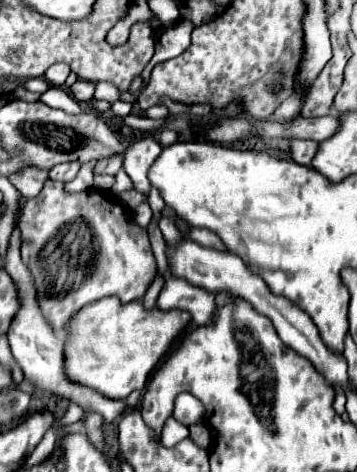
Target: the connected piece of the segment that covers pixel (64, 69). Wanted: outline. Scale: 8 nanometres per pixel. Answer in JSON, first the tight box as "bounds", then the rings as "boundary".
{"bounds":[44,62,70,88],"boundary":[[[60,62],[60,64],[54,64],[54,66],[50,66],[50,68],[46,70],[44,80],[46,80],[48,84],[52,84],[52,86],[58,88],[58,86],[64,86],[64,84],[66,84],[68,76],[70,76],[70,68],[68,68],[68,64]]]}

